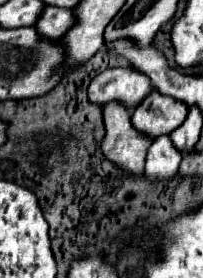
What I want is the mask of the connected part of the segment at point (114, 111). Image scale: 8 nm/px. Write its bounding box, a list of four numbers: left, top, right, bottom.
[102,102,152,174]

